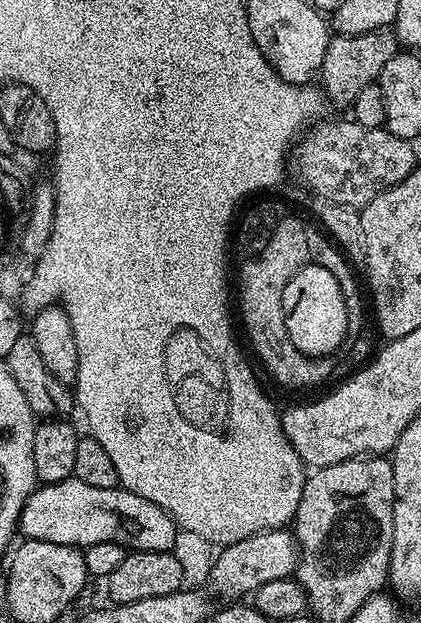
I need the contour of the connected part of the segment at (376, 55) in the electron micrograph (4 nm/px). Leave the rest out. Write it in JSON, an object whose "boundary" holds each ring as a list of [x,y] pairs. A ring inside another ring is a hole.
{"boundary":[[[388,28],[333,37],[326,48],[326,60],[322,60],[322,68],[318,75],[325,99],[329,103],[337,102],[344,108],[351,107],[352,102],[358,100],[358,92],[362,92],[366,84],[377,81],[382,68],[386,68],[386,63],[390,61],[390,56],[397,53],[396,35]]]}

